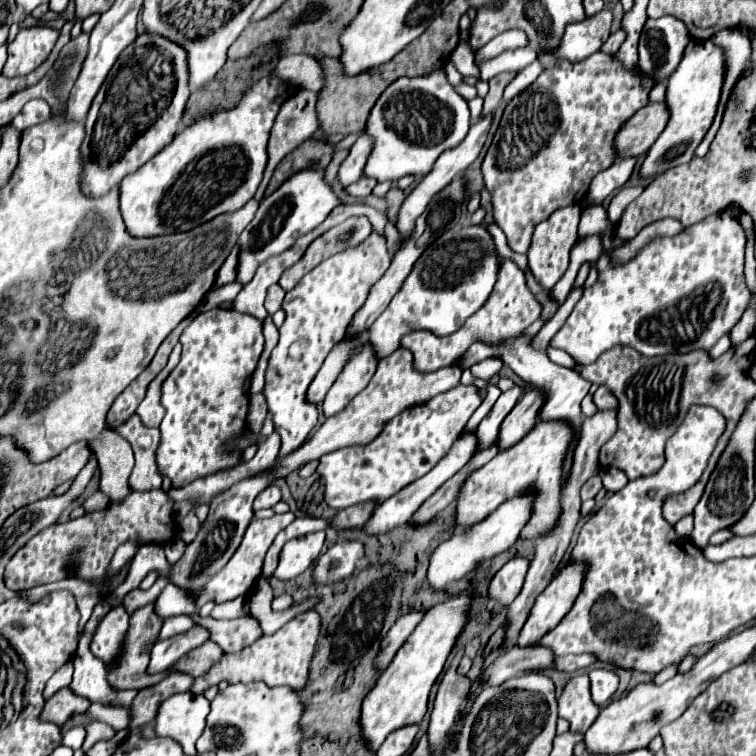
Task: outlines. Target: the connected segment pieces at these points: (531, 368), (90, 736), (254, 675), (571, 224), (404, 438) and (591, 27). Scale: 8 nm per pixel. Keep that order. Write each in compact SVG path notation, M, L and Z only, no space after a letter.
M517 337L517 339L511 339L509 343L503 343L503 347L491 347L491 345L483 345L483 343L473 343L473 347L469 347L469 351L463 355L463 367L471 367L491 355L499 355L503 359L505 365L509 365L525 383L533 385L535 389L541 391L543 395L543 407L539 409L539 417L543 421L565 421L571 425L571 429L575 431L575 439L573 443L569 445L569 451L565 455L565 461L563 461L563 475L561 475L561 487L567 483L569 479L569 471L573 467L573 453L575 453L575 447L577 447L577 441L579 441L579 435L581 435L581 423L583 423L583 411L581 411L581 401L583 397L589 393L589 387L591 383L587 379L583 379L581 375L577 375L577 371L573 369L567 369L567 367L561 367L561 365L555 365L545 351L535 351L531 349L529 345L531 339L525 339L525 337Z
M99 721L89 723L85 729L87 729L87 737L85 737L85 743L83 743L83 751L85 751L85 753L87 753L97 741L113 739L115 733L117 733L113 727L109 727L107 723L99 723Z
M305 611L297 617L293 617L275 635L257 639L253 645L249 645L241 653L235 653L235 655L227 653L225 659L221 659L221 663L215 663L205 677L195 679L191 691L203 693L209 685L215 685L223 679L227 679L229 683L265 681L271 687L273 685L287 685L293 691L299 691L305 685L307 675L309 675L309 663L311 663L311 657L315 651L317 635L319 635L319 615L315 611Z
M563 207L557 209L549 219L541 221L535 231L533 231L533 239L531 239L531 249L527 253L529 257L529 269L535 277L535 281L543 287L543 289L551 289L567 271L569 265L569 251L573 247L573 243L577 241L577 225L579 225L579 207Z
M457 385L455 389L437 395L437 399L407 407L395 415L371 443L343 447L323 455L317 473L325 481L325 503L335 511L341 511L369 499L377 499L379 503L389 499L399 489L425 475L425 471L431 471L439 459L445 457L479 405L481 397L477 395L477 387Z
M603 9L593 17L585 17L583 21L569 23L561 37L561 43L549 51L539 49L539 53L549 53L555 59L581 61L599 51L599 47L607 41L611 29L611 11Z

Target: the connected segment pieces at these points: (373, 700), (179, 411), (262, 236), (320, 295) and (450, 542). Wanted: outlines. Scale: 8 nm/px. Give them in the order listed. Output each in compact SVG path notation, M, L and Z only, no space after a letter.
M469 591L451 601L431 607L423 615L421 623L415 627L415 631L409 635L409 639L403 643L403 647L397 651L391 665L379 675L375 687L365 695L361 705L359 725L361 725L361 739L365 741L369 751L375 753L389 733L407 725L421 723L427 711L431 685L439 677L453 649L453 643L465 625L465 613L469 609L467 595Z
M215 307L211 311L199 313L191 321L191 325L181 335L181 345L181 361L161 387L161 403L167 413L161 423L161 443L157 447L159 473L169 477L173 487L185 487L199 477L207 477L241 463L243 451L235 447L233 441L245 435L251 375L263 351L263 325L253 315Z
M301 171L297 175L291 175L273 195L261 201L253 221L241 233L237 241L239 265L235 281L239 281L241 285L249 283L249 279L253 279L257 267L265 259L291 249L299 237L303 237L305 233L313 231L319 223L323 223L325 217L331 213L331 209L337 205L339 199L331 191L331 187L323 181L323 171Z
M373 231L363 243L347 247L325 259L285 295L283 311L287 317L279 327L281 337L269 357L263 387L269 413L273 413L275 431L281 435L281 457L293 453L301 443L305 443L317 425L319 411L317 405L307 399L307 389L329 351L343 339L351 317L365 303L371 285L387 271L389 263L391 255L387 251L387 241L383 235Z
M513 497L513 499L505 501L501 507L497 507L481 523L477 523L469 529L455 531L447 541L443 541L431 553L429 569L427 569L429 587L445 589L445 585L449 585L451 581L457 581L457 579L463 579L465 575L469 575L479 563L503 553L505 549L509 549L517 541L521 527L529 521L529 515L531 515L531 499L529 497Z

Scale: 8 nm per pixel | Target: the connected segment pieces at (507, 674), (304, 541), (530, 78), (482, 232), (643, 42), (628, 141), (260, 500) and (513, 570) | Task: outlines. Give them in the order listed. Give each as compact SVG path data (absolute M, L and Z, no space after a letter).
M533 645L533 647L513 647L509 653L497 657L493 663L489 663L481 675L481 681L487 685L499 685L505 683L507 679L529 673L529 671L539 671L553 667L555 653L545 647L545 645Z
M325 531L307 533L297 539L287 541L279 555L279 565L275 569L275 577L281 581L299 577L319 557L324 542Z
M533 61L529 67L525 67L523 71L519 71L519 73L515 75L515 79L505 87L503 99L509 101L513 95L521 93L521 91L523 91L527 85L531 85L531 83L533 83L541 73L543 73L543 65L541 65L539 61Z
M485 227L451 229L451 233L435 239L413 265L413 271L403 281L401 289L391 299L389 307L369 327L369 339L381 357L391 355L401 341L401 335L415 329L429 329L435 335L457 331L473 311L477 311L497 281L497 255L493 267L493 241Z
M673 15L647 19L639 39L641 71L655 81L675 73L687 45L687 27Z
M665 103L645 105L615 133L615 153L621 159L643 155L649 145L653 145L653 139L657 139L667 119L669 115L665 111Z
M269 485L267 489L263 489L263 491L257 495L253 509L255 509L255 511L257 511L257 509L267 509L267 507L273 507L277 501L281 501L281 491L279 491L279 487Z
M511 557L491 579L489 597L499 601L505 607L511 605L523 587L527 567L529 567L529 561L525 557Z

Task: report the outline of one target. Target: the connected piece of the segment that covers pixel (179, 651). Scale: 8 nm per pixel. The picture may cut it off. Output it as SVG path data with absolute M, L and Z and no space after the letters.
M193 625L189 631L185 631L181 635L175 635L175 637L165 639L165 641L157 641L151 649L151 661L149 661L147 673L155 675L155 673L161 673L161 671L169 669L185 653L189 653L191 649L209 641L209 637L211 637L209 629L205 629L201 625Z

